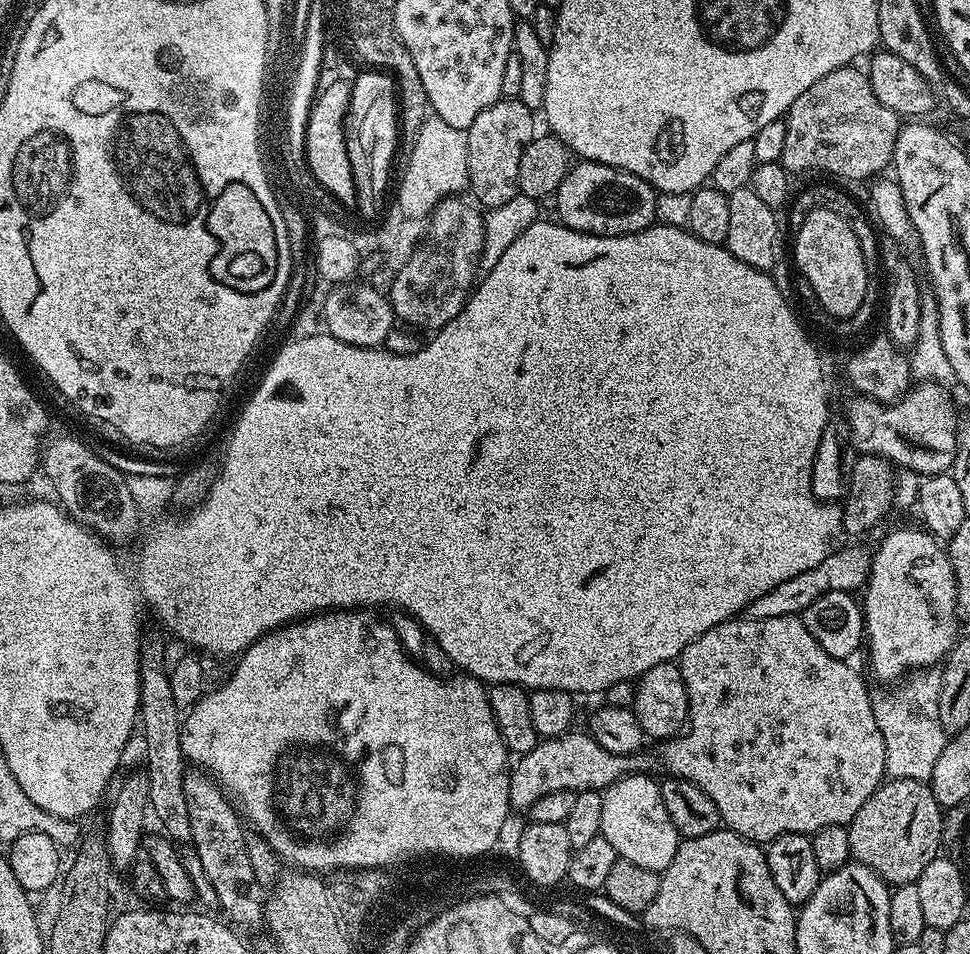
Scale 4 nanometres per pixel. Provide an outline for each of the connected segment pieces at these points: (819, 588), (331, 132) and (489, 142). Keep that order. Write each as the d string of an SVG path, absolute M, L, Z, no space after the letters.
M842 546L830 558L822 558L814 570L806 570L787 582L781 582L779 586L774 586L774 590L766 590L766 594L761 594L750 602L746 610L747 619L761 620L762 618L782 618L783 616L800 616L822 594L831 592L855 593L863 589L868 583L868 570L870 567L870 552L864 548L848 548Z
M347 79L335 82L326 90L318 92L309 110L306 126L308 157L312 159L312 168L316 168L316 176L325 176L328 180L328 188L336 192L336 198L342 197L340 204L344 206L352 206L356 202L354 174L350 170L350 154L346 154L344 141L344 119L348 113L351 93L352 86Z
M502 98L494 106L486 106L467 128L468 188L477 205L489 210L517 196L518 162L522 162L522 150L526 150L537 131L532 116L533 109L527 108L519 98Z

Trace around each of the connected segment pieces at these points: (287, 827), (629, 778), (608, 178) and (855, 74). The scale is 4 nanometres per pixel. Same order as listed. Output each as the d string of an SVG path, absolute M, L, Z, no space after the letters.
M329 610L326 612L318 612L310 616L305 616L303 620L286 624L282 628L276 628L273 632L267 632L261 640L255 642L247 648L247 650L235 661L236 669L232 672L232 677L225 682L221 688L216 688L202 695L200 699L187 709L186 715L182 720L183 738L184 738L184 759L185 761L194 763L201 769L207 771L208 775L224 789L225 793L238 805L239 811L242 813L243 819L255 831L263 836L264 841L268 843L277 857L281 861L284 860L296 870L307 870L317 874L332 874L337 870L355 870L360 868L385 868L393 866L392 864L400 864L403 860L412 860L415 856L442 856L438 858L480 858L485 854L483 852L492 852L496 847L496 843L501 838L499 830L502 822L510 814L510 753L508 747L504 745L502 734L496 725L494 714L490 710L490 702L488 701L488 688L475 676L467 674L456 674L449 679L435 676L434 673L428 672L428 669L421 666L411 655L404 651L391 623L387 619L379 620L372 610Z
M625 774L609 788L603 789L600 835L610 842L610 846L614 846L619 859L663 873L670 862L674 862L682 837L674 822L670 822L670 814L666 814L659 783L644 775Z
M580 160L569 168L566 178L554 194L559 223L595 236L625 236L641 232L657 223L656 197L658 193L641 176L621 168Z
M856 66L839 68L814 82L810 90L798 94L788 107L783 117L786 126L786 146L782 146L779 163L788 169L789 173L808 172L817 168L820 172L829 172L832 176L841 176L844 180L868 180L876 176L885 167L891 165L896 139L902 127L902 118L890 106L882 106L877 95L870 86L867 75L860 72Z

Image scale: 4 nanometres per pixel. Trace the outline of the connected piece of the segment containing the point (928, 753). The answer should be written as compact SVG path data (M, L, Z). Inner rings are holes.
M936 666L915 669L891 688L893 689L884 692L875 691L872 697L875 721L878 722L886 742L885 773L891 779L929 781L934 772L934 765L948 741L939 713L941 669Z

